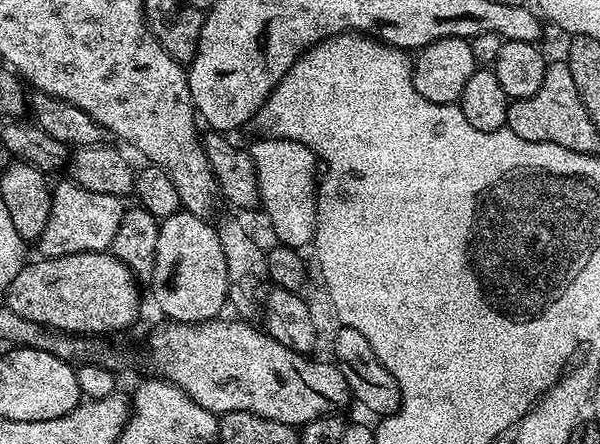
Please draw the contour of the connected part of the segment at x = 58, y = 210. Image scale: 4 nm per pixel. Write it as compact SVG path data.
M63 180L59 186L55 185L52 193L52 208L48 224L44 224L44 232L38 237L37 253L44 258L59 258L80 252L109 251L112 236L116 236L116 228L120 228L123 199L111 194L88 192L69 180Z

